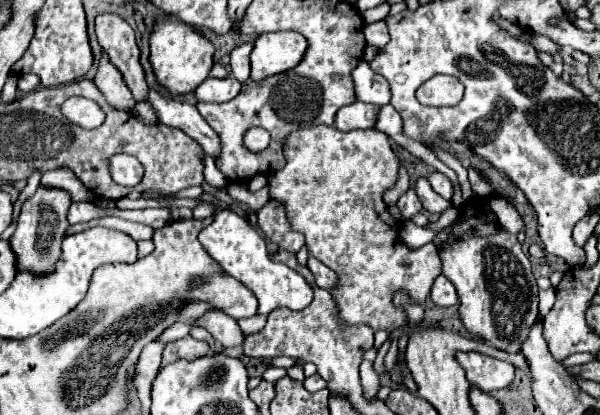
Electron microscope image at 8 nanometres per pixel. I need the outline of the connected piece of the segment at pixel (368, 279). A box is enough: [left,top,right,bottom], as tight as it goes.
[268,126,440,330]

